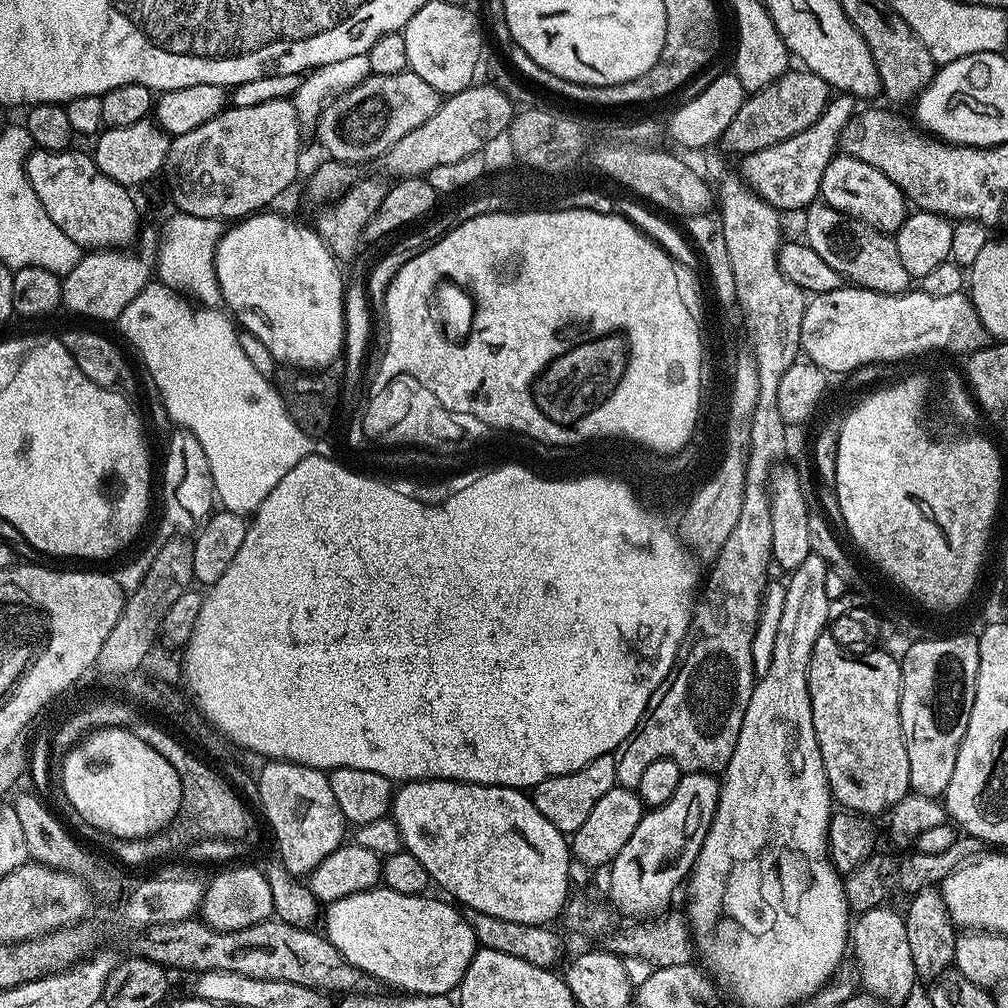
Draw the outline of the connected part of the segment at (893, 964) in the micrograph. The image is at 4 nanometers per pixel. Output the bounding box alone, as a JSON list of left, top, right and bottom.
[850,906,918,1001]

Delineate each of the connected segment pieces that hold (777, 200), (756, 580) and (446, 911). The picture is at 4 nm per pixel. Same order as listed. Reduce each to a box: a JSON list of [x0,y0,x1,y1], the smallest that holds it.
[[744,95,858,213],[616,476,772,790],[323,886,478,996]]

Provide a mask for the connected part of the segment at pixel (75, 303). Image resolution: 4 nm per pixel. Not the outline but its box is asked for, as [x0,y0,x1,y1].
[61,248,152,321]

